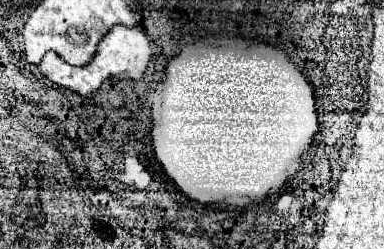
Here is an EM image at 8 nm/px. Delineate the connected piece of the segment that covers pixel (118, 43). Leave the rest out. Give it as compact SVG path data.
M117 25L99 43L97 55L95 55L95 59L89 65L85 65L85 67L69 65L67 61L63 61L61 57L57 57L51 51L39 63L39 71L49 81L53 81L53 83L57 83L61 87L67 87L67 89L71 89L71 91L75 91L79 95L91 95L91 93L95 93L101 87L101 83L105 79L115 79L119 75L121 75L121 79L141 79L145 69L147 69L147 65L149 65L149 61L151 61L151 43L149 43L145 31L141 27Z

